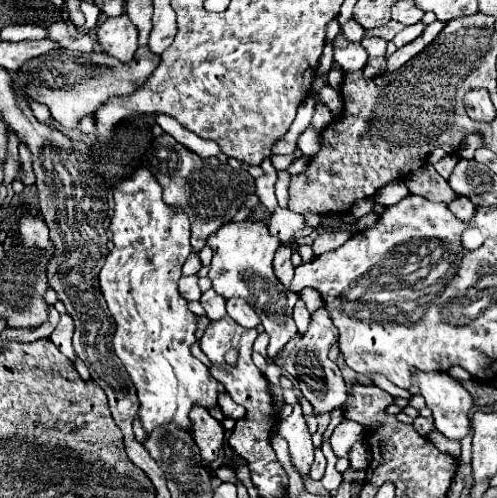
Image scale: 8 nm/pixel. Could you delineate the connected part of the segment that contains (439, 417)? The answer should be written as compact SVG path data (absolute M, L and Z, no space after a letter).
M417 373L419 393L433 411L439 433L449 439L463 439L469 431L467 411L473 407L471 395L447 373Z

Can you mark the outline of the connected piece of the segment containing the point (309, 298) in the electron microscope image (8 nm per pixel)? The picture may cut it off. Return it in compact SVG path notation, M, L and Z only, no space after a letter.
M301 291L301 299L303 299L303 303L305 303L305 307L307 307L307 311L313 315L317 309L321 309L321 297L317 295L317 291Z

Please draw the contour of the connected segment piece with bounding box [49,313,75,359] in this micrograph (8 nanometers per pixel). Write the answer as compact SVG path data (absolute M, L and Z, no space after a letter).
M61 315L55 331L51 333L51 341L59 347L61 353L65 353L69 359L73 359L73 347L71 347L71 335L73 335L73 319L69 319L69 315Z

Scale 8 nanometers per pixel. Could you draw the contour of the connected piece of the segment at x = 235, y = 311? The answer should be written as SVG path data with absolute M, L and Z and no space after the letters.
M229 299L227 315L233 317L239 325L243 325L247 329L255 329L259 325L259 317L255 315L253 307L249 307L249 303L245 303L243 299Z

